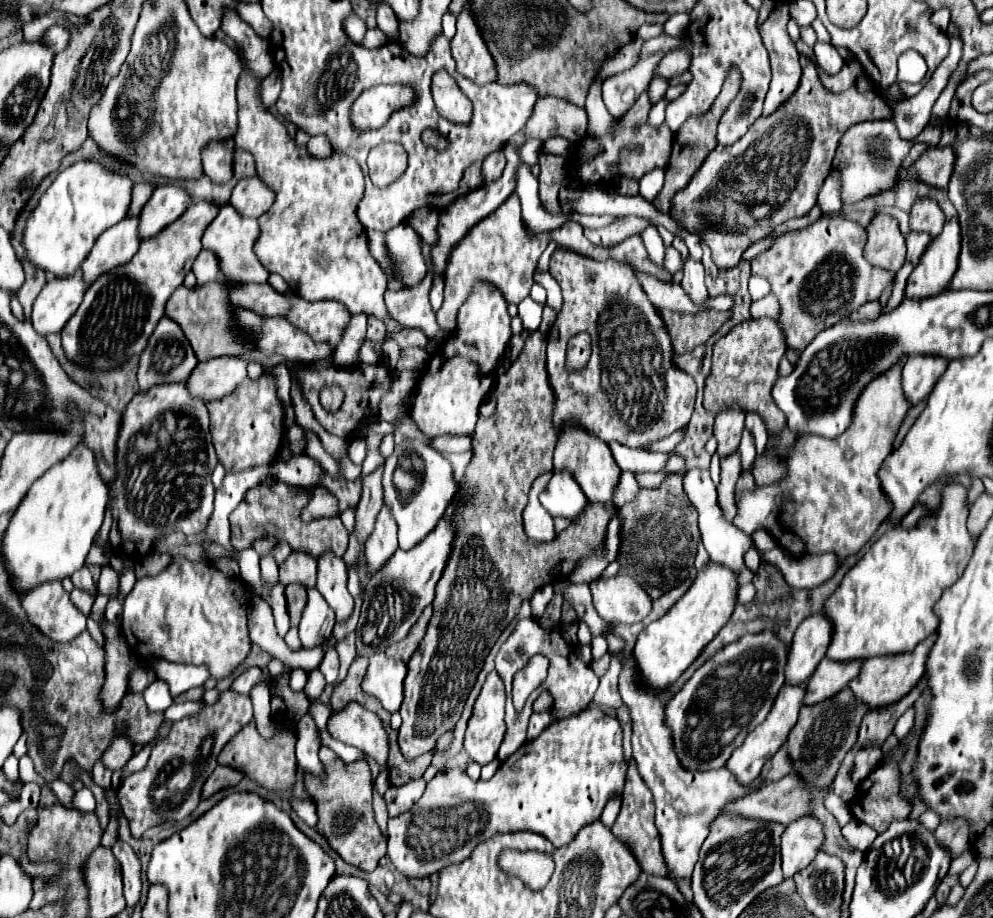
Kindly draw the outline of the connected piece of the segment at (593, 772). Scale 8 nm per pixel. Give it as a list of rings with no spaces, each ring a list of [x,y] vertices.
[[[590,706],[590,708],[586,708],[586,710],[582,710],[582,712],[574,714],[574,716],[568,716],[568,718],[562,718],[562,720],[554,720],[536,740],[526,742],[526,744],[524,744],[522,748],[518,748],[508,760],[504,760],[504,762],[500,764],[500,768],[496,770],[496,774],[494,774],[490,780],[476,780],[476,782],[474,782],[474,780],[468,778],[466,772],[462,772],[462,770],[458,770],[458,768],[452,768],[452,770],[446,770],[446,772],[436,774],[436,776],[426,784],[426,792],[424,792],[422,798],[418,800],[418,808],[416,808],[416,804],[414,804],[414,808],[412,808],[410,812],[404,812],[402,816],[396,816],[396,818],[390,818],[390,820],[388,820],[388,856],[390,856],[392,864],[394,864],[404,876],[408,876],[408,878],[426,878],[426,876],[430,876],[432,872],[438,872],[438,870],[444,868],[444,866],[458,864],[460,860],[468,858],[468,856],[472,854],[472,850],[474,850],[480,842],[488,840],[488,838],[494,836],[496,832],[502,834],[502,832],[530,830],[530,832],[536,832],[536,834],[546,836],[554,846],[564,846],[564,844],[568,844],[568,842],[576,836],[576,832],[578,832],[584,824],[590,824],[590,822],[594,822],[594,820],[600,818],[604,806],[608,804],[608,800],[610,800],[612,796],[616,796],[616,794],[622,796],[622,792],[624,792],[624,782],[626,782],[626,768],[628,768],[628,762],[626,762],[624,752],[622,752],[622,726],[620,726],[618,718],[610,716],[608,712],[604,712],[604,710],[596,708],[596,706]]]

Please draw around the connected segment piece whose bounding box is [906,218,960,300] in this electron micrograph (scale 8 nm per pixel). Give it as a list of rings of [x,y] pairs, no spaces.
[[[958,220],[946,222],[942,236],[932,240],[918,266],[912,270],[906,296],[920,300],[926,296],[938,296],[938,292],[950,286],[950,280],[956,274],[958,258],[960,258],[960,226]]]

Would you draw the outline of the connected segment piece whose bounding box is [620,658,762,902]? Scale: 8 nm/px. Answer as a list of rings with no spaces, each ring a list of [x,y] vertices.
[[[632,658],[624,662],[624,670],[620,674],[620,694],[624,704],[630,708],[630,716],[634,720],[632,748],[634,748],[634,760],[638,764],[638,772],[646,782],[646,786],[650,788],[650,792],[654,794],[656,828],[662,838],[662,854],[668,868],[668,876],[678,884],[684,898],[692,902],[690,876],[698,860],[698,850],[704,838],[708,836],[708,824],[718,816],[720,808],[728,800],[746,796],[750,790],[760,788],[762,780],[758,778],[752,784],[742,786],[726,768],[708,770],[708,772],[684,770],[672,750],[672,738],[670,738],[670,730],[664,724],[664,708],[658,702],[658,692],[646,690],[638,684]]]

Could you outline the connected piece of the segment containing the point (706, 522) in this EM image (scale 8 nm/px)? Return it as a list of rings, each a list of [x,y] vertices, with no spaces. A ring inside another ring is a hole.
[[[688,470],[684,474],[684,490],[690,498],[690,502],[696,506],[700,518],[700,532],[702,532],[702,544],[704,548],[708,550],[712,562],[728,568],[730,572],[734,572],[736,576],[736,582],[738,586],[744,586],[744,584],[750,584],[752,578],[754,578],[754,572],[746,566],[744,562],[744,554],[753,546],[753,540],[751,536],[748,536],[740,530],[740,528],[734,528],[734,524],[728,524],[722,516],[722,510],[718,506],[718,500],[716,500],[716,486],[710,478],[710,472],[708,470]]]

